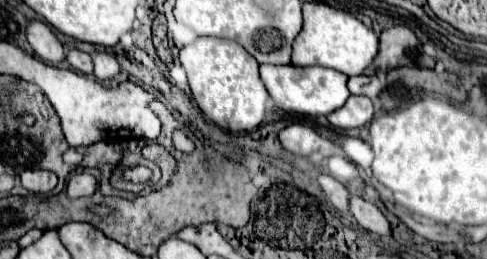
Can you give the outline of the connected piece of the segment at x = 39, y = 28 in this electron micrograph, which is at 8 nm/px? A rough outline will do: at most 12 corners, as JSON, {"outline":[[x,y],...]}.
{"outline":[[29,21],[27,41],[37,57],[61,63],[65,47],[43,21]]}

